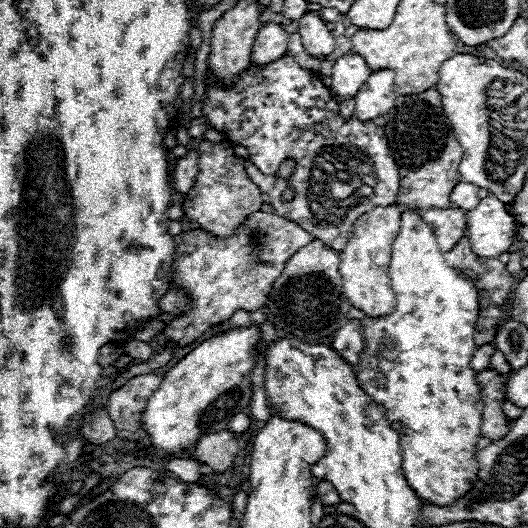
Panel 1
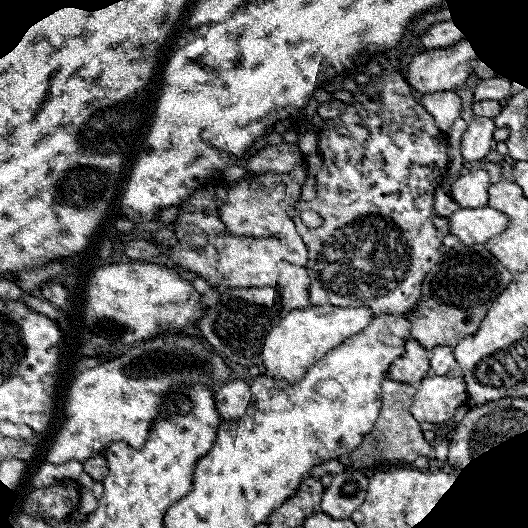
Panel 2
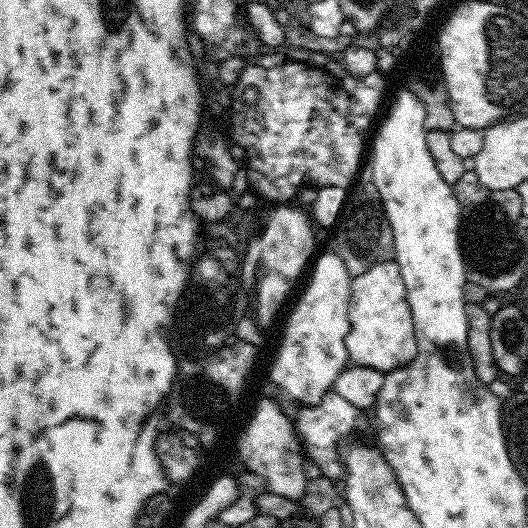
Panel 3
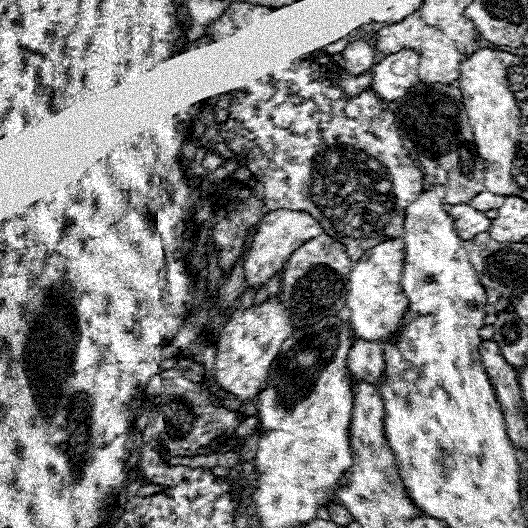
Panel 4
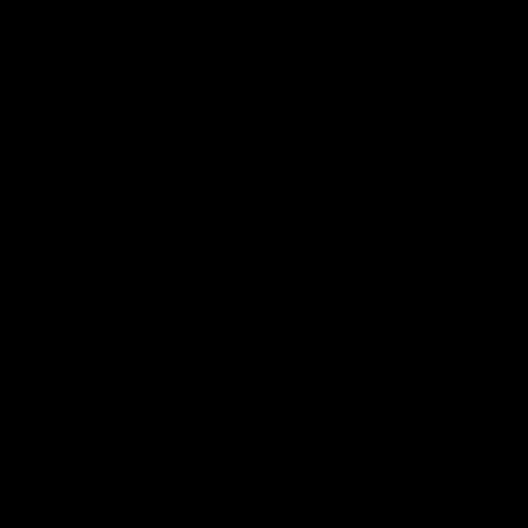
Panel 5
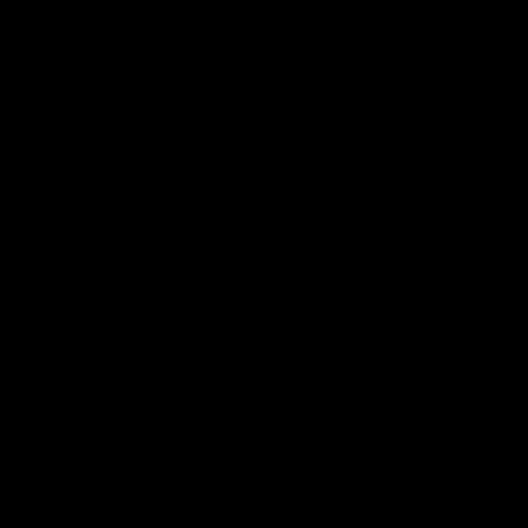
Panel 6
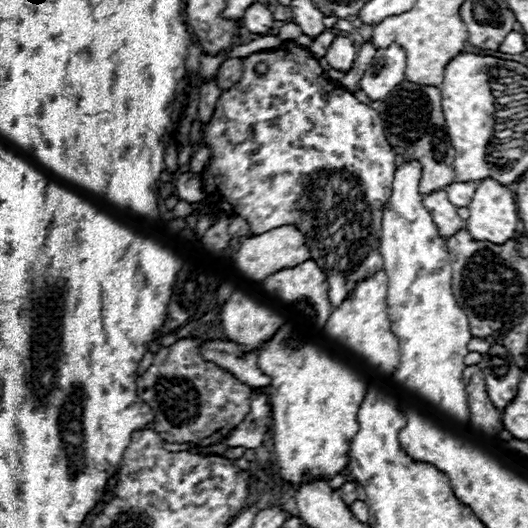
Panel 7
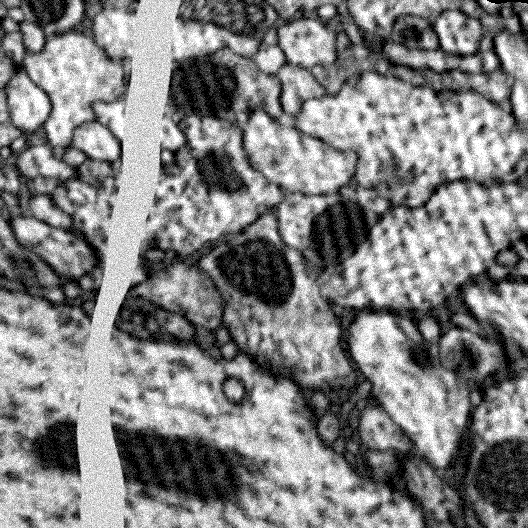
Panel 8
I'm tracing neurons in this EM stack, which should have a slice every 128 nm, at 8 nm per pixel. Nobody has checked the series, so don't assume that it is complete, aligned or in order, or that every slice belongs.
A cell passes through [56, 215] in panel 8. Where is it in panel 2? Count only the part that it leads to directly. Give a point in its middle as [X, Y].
[444, 107]

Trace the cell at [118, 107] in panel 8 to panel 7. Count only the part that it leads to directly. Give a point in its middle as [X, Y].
[388, 67]

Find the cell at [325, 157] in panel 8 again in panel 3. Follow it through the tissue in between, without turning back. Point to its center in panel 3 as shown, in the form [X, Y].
[382, 338]

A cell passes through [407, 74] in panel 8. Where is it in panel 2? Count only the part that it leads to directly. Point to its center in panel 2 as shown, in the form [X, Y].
[397, 436]

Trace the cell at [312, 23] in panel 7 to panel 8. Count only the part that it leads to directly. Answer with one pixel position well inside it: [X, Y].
[39, 161]

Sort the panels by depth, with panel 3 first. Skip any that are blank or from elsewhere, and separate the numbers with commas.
3, 7, 4, 2, 1, 8

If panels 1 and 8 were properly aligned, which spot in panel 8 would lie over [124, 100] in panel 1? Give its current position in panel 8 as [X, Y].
[66, 361]

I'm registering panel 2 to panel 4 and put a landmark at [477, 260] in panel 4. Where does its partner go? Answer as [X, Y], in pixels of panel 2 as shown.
[388, 406]

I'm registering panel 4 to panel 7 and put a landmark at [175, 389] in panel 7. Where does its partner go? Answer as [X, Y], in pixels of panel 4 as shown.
[173, 406]

